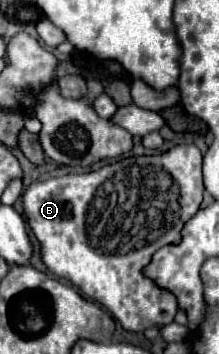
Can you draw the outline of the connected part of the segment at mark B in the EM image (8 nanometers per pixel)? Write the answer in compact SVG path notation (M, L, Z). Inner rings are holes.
M185 144L171 148L167 154L131 156L89 174L67 174L31 184L23 192L23 208L33 234L41 242L43 262L53 274L71 280L85 296L103 304L125 330L141 332L147 330L143 326L171 324L177 314L175 296L159 290L141 274L141 268L151 260L155 250L179 242L179 230L187 218L199 210L203 202L201 166L203 156L199 148L195 144Z

